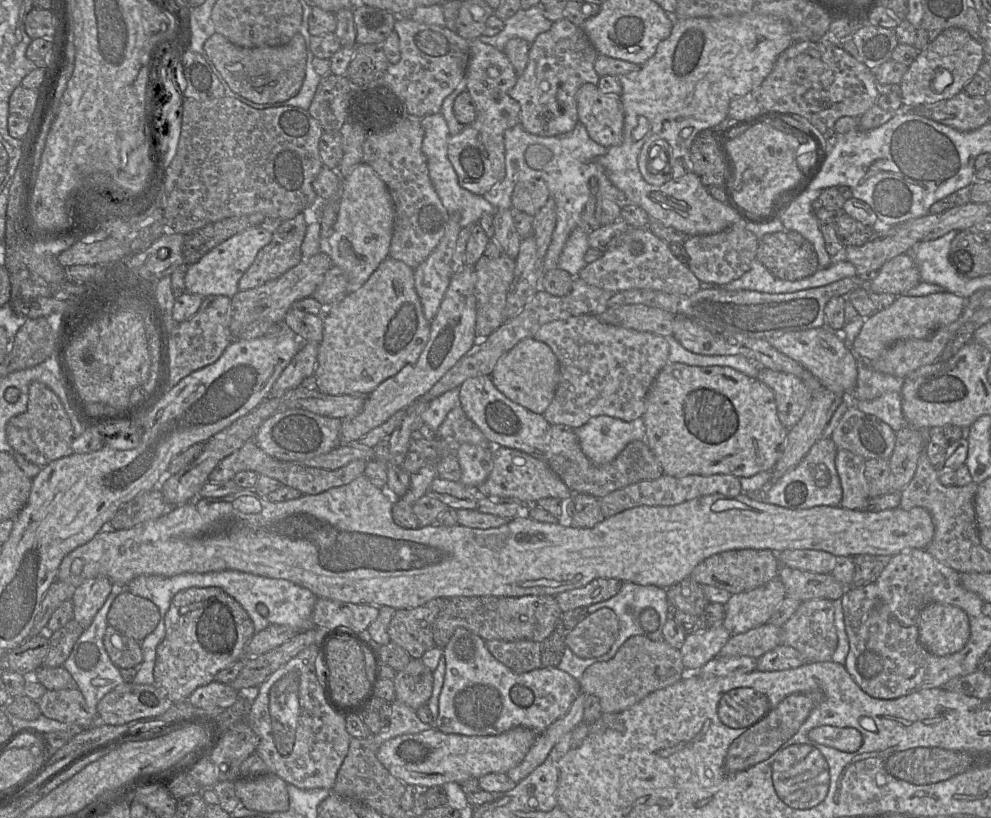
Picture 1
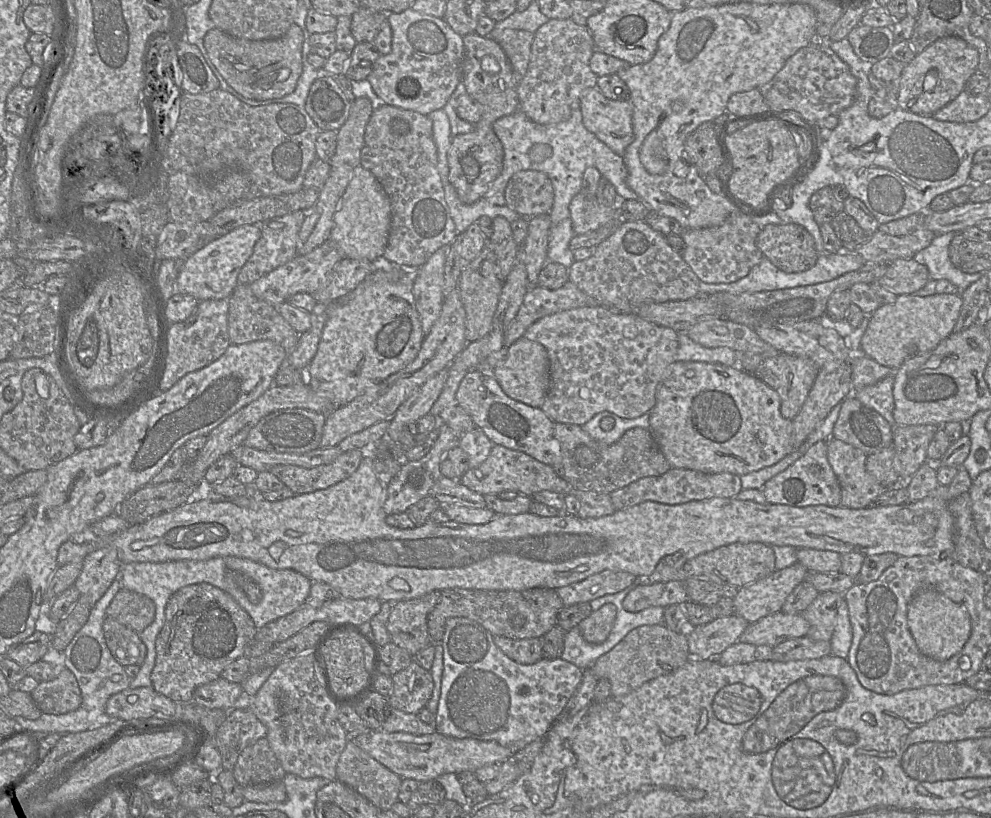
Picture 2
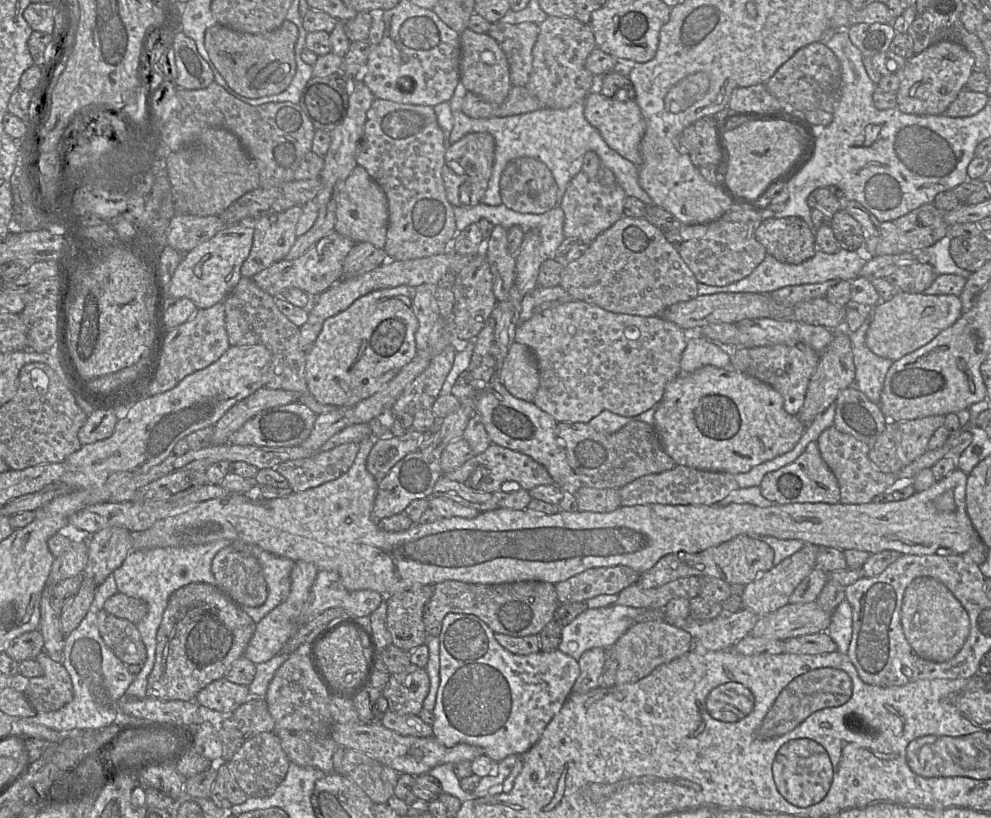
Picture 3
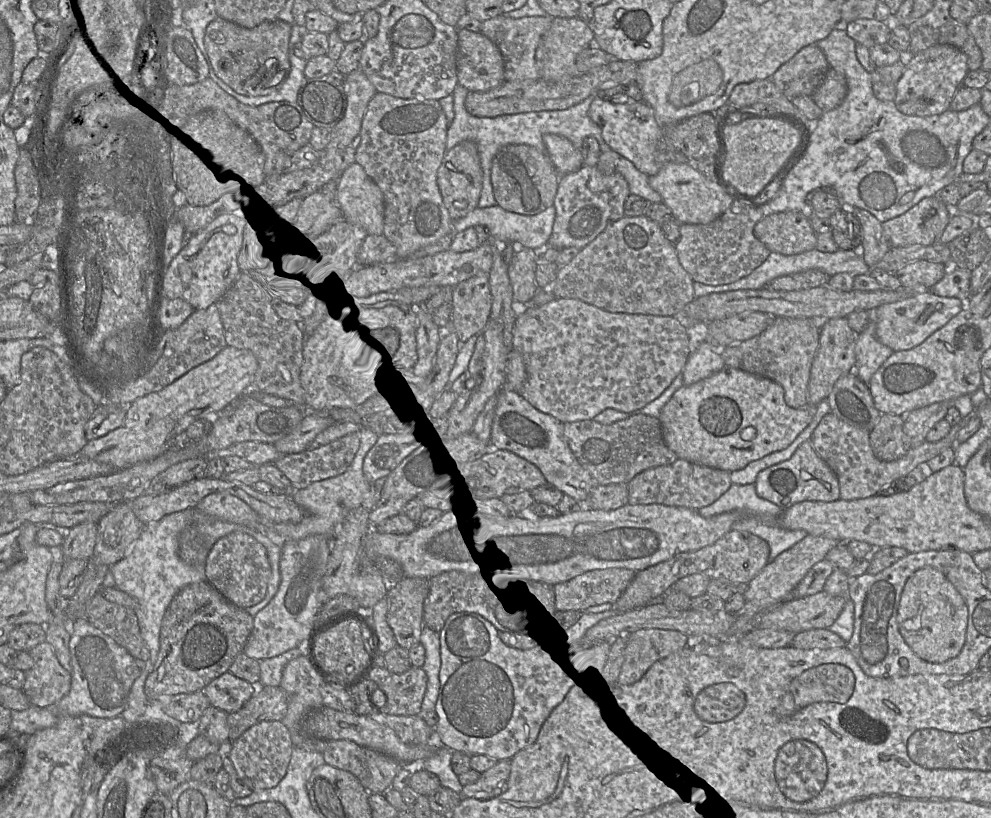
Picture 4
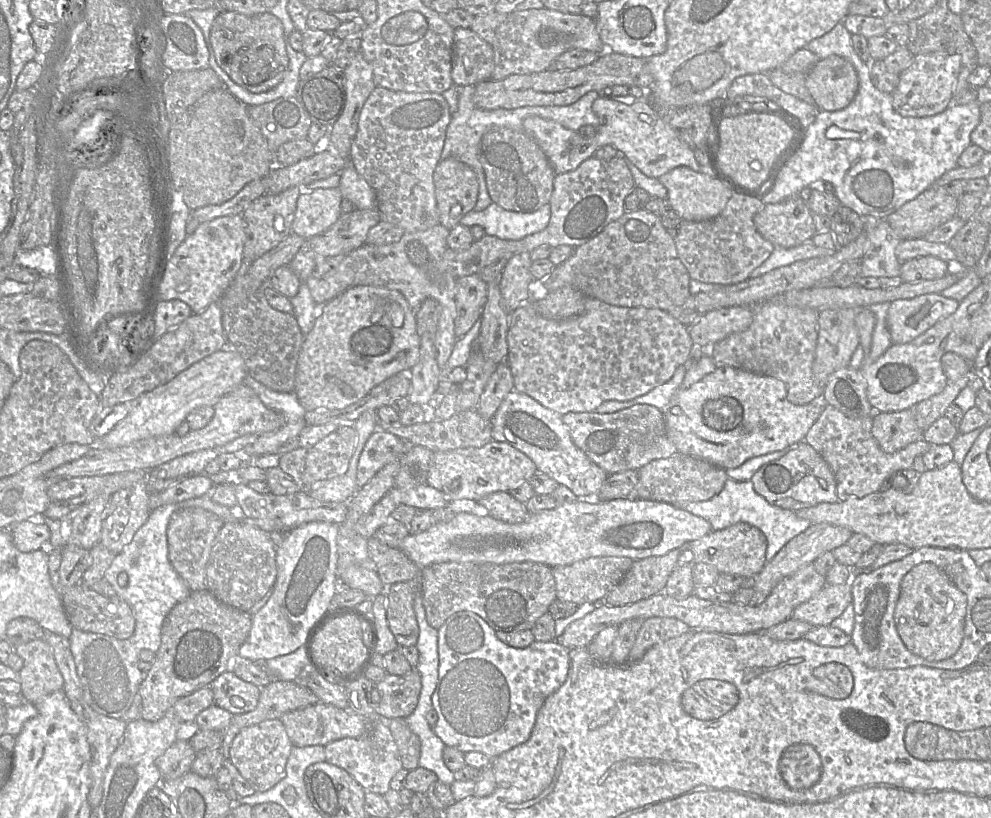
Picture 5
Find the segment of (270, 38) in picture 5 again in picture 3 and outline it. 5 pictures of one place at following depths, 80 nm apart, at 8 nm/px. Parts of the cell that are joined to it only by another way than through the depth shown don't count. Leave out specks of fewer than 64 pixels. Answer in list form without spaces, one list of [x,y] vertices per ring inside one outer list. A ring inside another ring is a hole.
[[[287,19],[277,29],[258,34],[238,32],[217,23],[206,29],[204,45],[227,84],[238,94],[255,99],[279,94],[290,85],[296,72],[298,35],[297,26]]]

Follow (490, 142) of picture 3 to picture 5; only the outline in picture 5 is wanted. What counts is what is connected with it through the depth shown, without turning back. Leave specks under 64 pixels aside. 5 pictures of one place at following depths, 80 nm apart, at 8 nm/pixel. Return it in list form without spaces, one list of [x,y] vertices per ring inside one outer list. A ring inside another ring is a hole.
[[[447,158],[437,164],[433,183],[439,224],[451,230],[475,208],[479,193],[477,175],[467,164]]]

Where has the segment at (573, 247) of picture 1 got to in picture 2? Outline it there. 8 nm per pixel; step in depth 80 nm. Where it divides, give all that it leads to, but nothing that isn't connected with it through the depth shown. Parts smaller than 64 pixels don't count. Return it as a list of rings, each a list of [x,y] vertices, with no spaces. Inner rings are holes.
[[[570,218],[552,226],[549,232],[548,261],[562,264],[569,269],[576,261],[573,251],[569,247],[570,241],[574,236],[575,233]]]

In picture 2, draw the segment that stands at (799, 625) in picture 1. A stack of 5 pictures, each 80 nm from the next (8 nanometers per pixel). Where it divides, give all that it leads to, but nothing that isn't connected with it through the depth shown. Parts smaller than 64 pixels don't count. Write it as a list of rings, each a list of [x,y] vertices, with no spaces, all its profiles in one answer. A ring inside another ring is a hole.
[[[832,591],[818,594],[813,602],[800,613],[809,624],[806,637],[830,642],[836,624],[837,610],[843,598],[844,594]]]

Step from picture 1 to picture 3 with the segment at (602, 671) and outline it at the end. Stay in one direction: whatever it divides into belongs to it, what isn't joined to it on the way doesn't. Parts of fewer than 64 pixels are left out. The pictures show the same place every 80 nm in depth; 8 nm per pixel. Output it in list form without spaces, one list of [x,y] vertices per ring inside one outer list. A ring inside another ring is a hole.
[[[663,620],[639,621],[629,628],[609,649],[606,655],[613,655],[618,662],[616,685],[635,683],[649,675],[658,666],[668,663],[694,648],[695,635],[685,627],[670,625]]]

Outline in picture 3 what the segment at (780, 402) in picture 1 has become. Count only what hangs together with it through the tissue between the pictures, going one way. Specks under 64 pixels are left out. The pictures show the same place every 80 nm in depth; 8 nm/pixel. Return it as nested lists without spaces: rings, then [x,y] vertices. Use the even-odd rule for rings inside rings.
[[[801,343],[732,348],[730,367],[773,387],[782,395],[785,411],[797,415],[804,404],[808,384],[817,367],[819,357],[816,351]]]

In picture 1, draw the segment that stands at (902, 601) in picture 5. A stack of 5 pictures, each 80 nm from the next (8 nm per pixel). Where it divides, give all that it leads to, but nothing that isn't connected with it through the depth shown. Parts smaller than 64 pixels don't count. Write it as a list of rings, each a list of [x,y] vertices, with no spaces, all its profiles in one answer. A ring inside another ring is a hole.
[[[930,604],[919,615],[918,635],[928,652],[946,657],[961,651],[967,644],[971,635],[969,618],[956,606]]]

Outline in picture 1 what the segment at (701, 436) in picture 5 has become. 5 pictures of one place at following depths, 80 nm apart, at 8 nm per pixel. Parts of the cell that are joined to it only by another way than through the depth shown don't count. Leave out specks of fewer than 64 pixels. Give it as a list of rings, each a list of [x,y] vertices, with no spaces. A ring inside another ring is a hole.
[[[668,363],[658,373],[646,395],[645,412],[641,418],[646,426],[645,441],[661,464],[664,474],[674,477],[724,474],[747,478],[760,472],[772,471],[784,452],[788,434],[788,429],[778,417],[774,392],[758,378],[749,377],[727,366],[691,366],[684,363]]]

